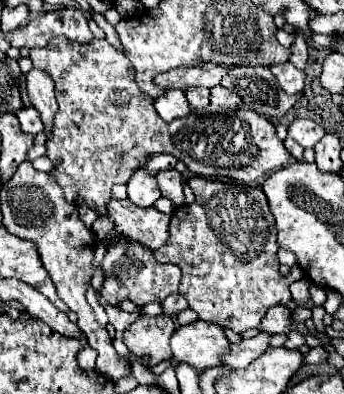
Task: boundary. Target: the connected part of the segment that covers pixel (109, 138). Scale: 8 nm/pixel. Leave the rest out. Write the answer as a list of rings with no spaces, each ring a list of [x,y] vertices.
[[[58,37],[52,39],[46,47],[32,47],[28,51],[28,57],[32,59],[32,65],[36,69],[46,71],[54,81],[58,115],[54,117],[54,135],[50,141],[46,141],[46,155],[56,167],[52,175],[60,183],[66,201],[74,205],[88,205],[104,215],[106,203],[112,197],[112,185],[128,183],[132,171],[152,153],[172,153],[180,161],[184,161],[194,175],[200,177],[228,177],[258,187],[270,173],[286,167],[292,161],[292,155],[276,135],[274,125],[260,113],[246,107],[220,115],[190,113],[182,119],[174,119],[172,123],[164,123],[154,111],[154,100],[138,89],[134,81],[134,69],[130,67],[126,55],[118,53],[106,39],[94,39],[92,43],[74,43],[70,39]]]

